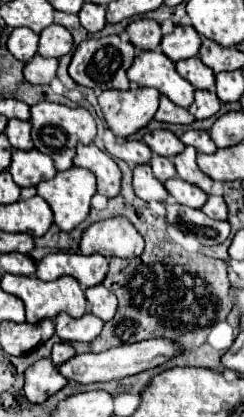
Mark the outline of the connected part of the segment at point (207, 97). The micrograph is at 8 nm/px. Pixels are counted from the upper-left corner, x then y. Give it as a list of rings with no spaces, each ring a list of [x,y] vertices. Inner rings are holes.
[[[196,91],[196,99],[194,103],[190,105],[190,113],[196,117],[196,119],[208,119],[212,115],[216,115],[220,109],[220,101],[216,97],[216,93],[212,91]]]

